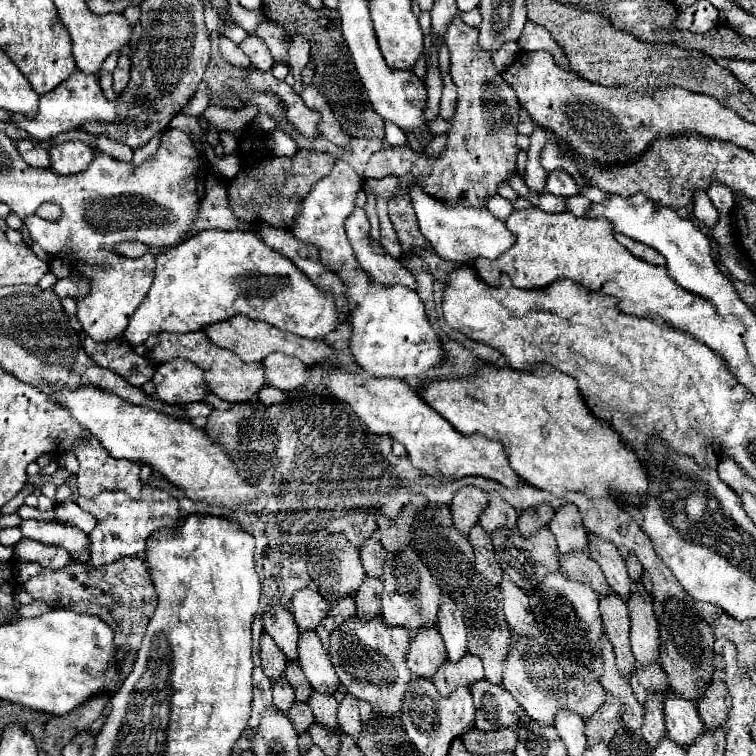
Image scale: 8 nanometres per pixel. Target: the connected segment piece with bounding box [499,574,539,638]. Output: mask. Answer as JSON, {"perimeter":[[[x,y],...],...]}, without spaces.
{"perimeter":[[[503,574],[501,578],[501,584],[499,584],[499,592],[503,596],[503,610],[505,610],[505,618],[509,622],[509,628],[511,632],[529,632],[531,636],[539,638],[535,632],[533,632],[533,614],[529,612],[529,600],[527,600],[527,594],[511,582],[511,578],[507,574]]]}

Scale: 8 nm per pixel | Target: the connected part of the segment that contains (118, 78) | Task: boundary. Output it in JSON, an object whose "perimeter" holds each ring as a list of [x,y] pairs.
{"perimeter":[[[121,54],[119,56],[119,64],[117,64],[115,72],[113,72],[113,78],[115,78],[113,88],[115,88],[115,92],[121,92],[121,88],[127,86],[129,74],[131,74],[131,58],[127,54]]]}

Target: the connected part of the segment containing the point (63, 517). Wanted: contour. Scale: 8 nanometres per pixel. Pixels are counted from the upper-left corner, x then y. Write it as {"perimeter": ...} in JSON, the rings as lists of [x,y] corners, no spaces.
{"perimeter":[[[67,500],[63,504],[55,506],[57,512],[57,522],[61,524],[69,524],[69,526],[77,526],[81,528],[85,534],[89,534],[95,528],[95,516],[91,516],[89,512],[81,510],[75,502]]]}

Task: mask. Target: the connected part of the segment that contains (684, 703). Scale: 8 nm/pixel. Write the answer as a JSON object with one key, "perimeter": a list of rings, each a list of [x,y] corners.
{"perimeter":[[[671,688],[663,696],[663,714],[665,714],[667,736],[671,740],[677,740],[677,744],[681,744],[683,748],[687,748],[689,740],[695,740],[697,732],[701,732],[703,728],[695,704],[679,696]]]}

